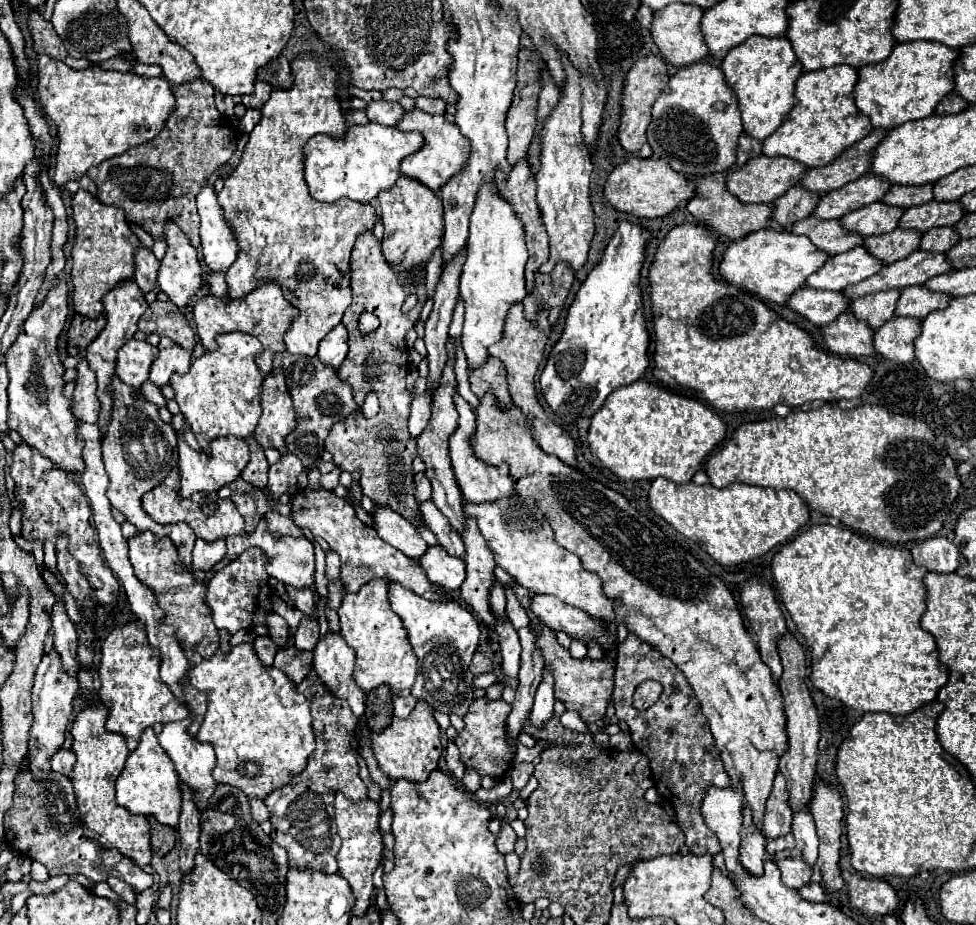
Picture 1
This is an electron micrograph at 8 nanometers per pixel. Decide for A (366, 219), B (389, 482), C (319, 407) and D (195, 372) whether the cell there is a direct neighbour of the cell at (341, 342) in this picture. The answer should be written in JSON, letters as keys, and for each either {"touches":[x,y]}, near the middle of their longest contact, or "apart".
{"A":{"touches":[325,335]},"B":{"touches":[347,344]},"C":{"touches":[325,363]},"D":"apart"}

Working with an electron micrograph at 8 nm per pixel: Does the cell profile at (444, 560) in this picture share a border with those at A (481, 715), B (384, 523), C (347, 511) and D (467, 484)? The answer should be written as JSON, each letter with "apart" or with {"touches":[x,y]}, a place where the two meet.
{"A":"apart","B":{"touches":[424,554]},"C":{"touches":[425,573]},"D":"apart"}

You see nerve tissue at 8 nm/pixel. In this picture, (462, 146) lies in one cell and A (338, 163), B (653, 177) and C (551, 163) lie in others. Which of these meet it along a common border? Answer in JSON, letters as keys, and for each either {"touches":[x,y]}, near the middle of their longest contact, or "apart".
{"A":{"touches":[416,150]},"B":"apart","C":"apart"}

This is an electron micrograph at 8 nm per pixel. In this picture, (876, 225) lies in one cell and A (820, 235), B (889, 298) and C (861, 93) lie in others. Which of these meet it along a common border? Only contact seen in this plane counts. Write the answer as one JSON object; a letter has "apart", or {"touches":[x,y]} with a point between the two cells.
{"A":{"touches":[850,230]},"B":"apart","C":"apart"}

